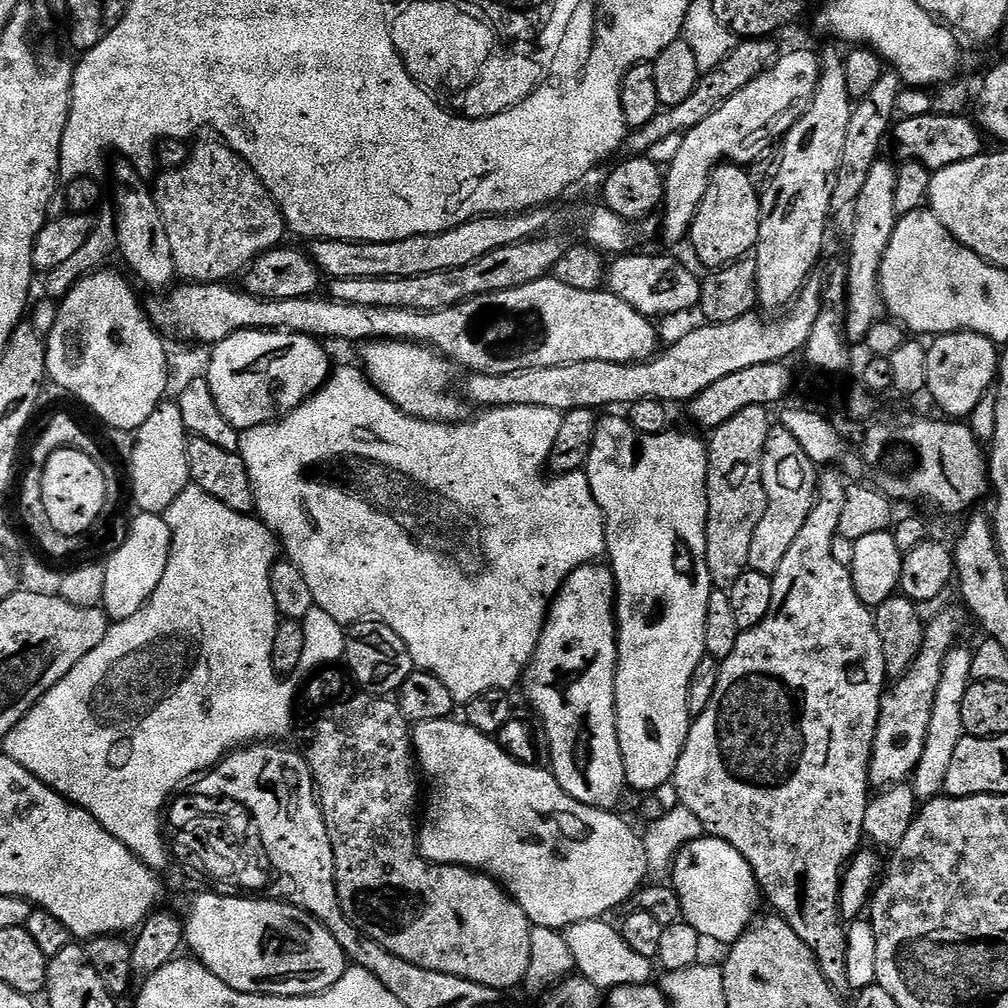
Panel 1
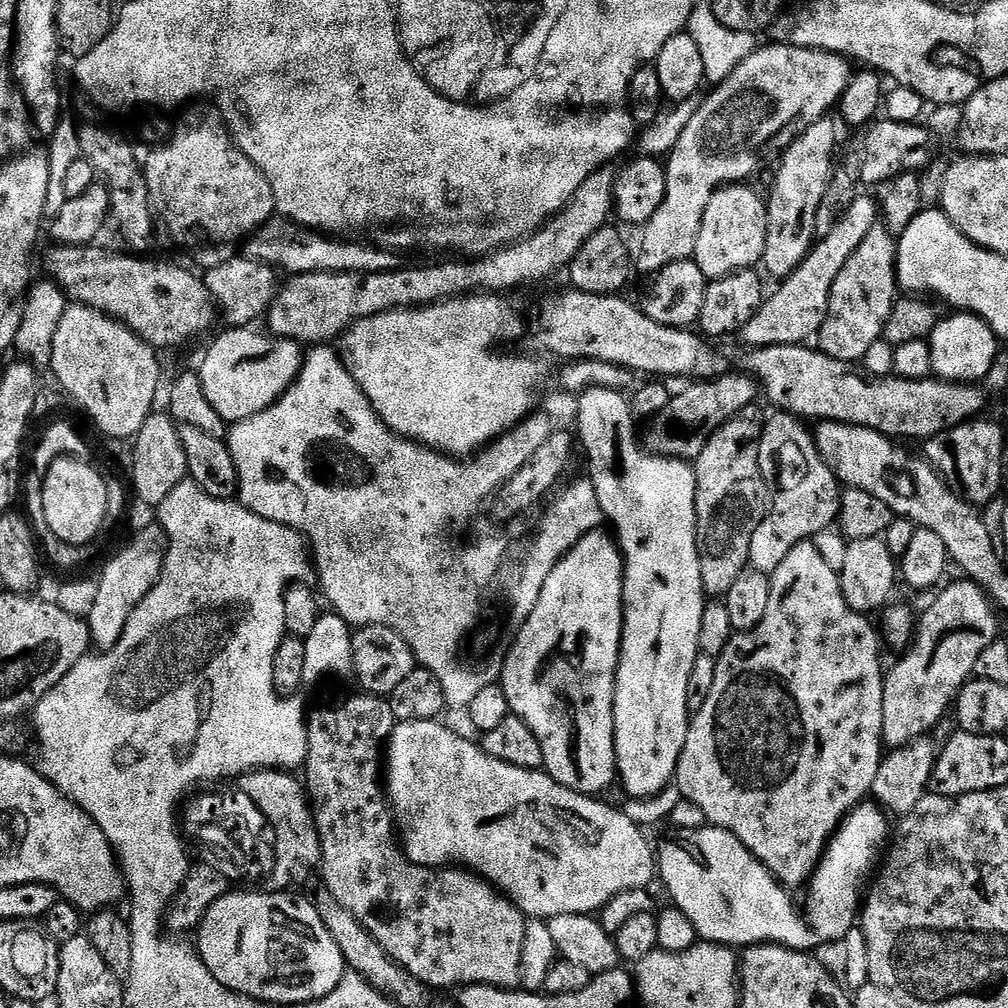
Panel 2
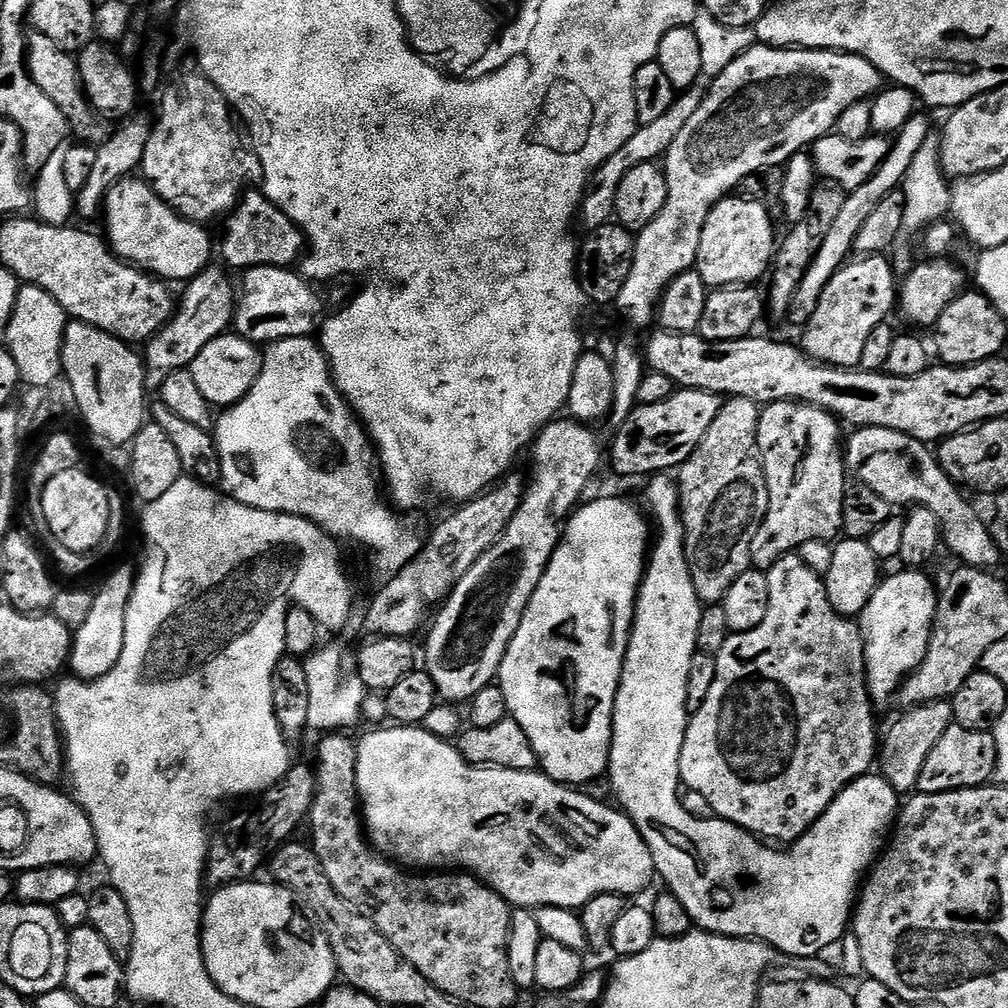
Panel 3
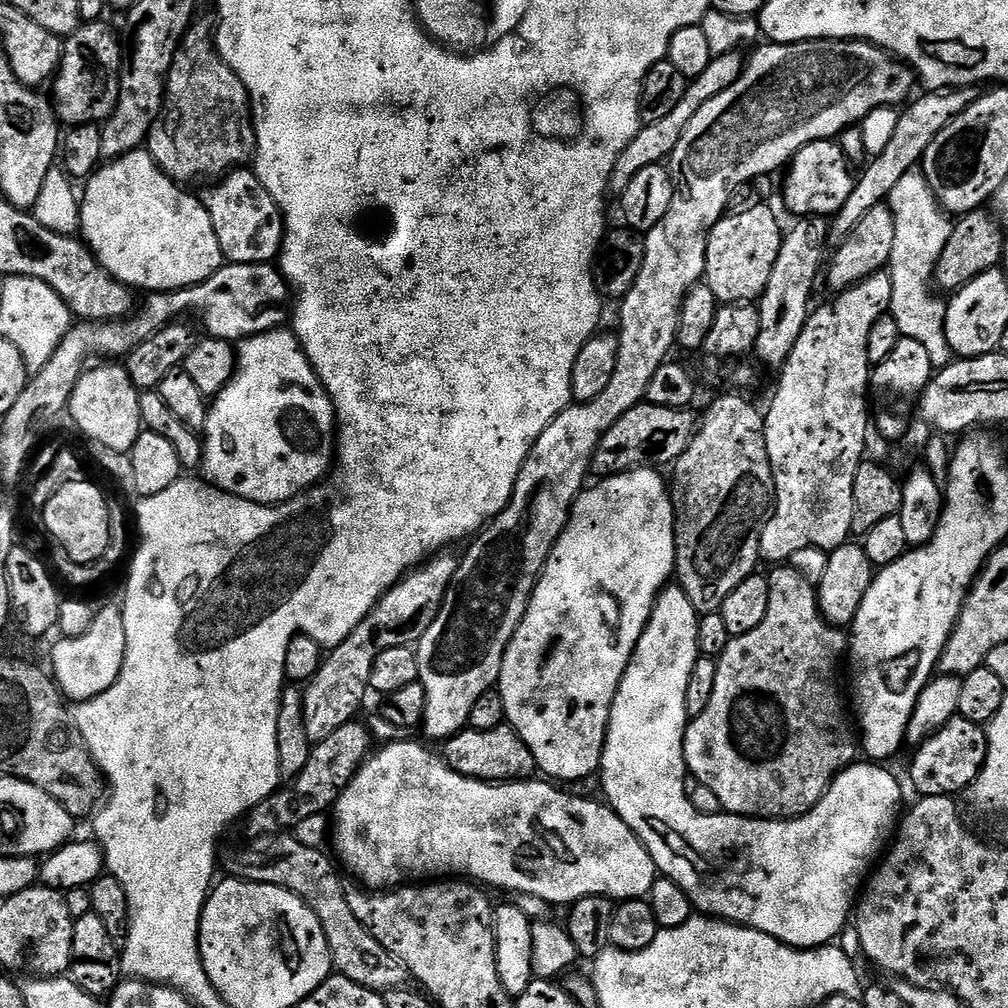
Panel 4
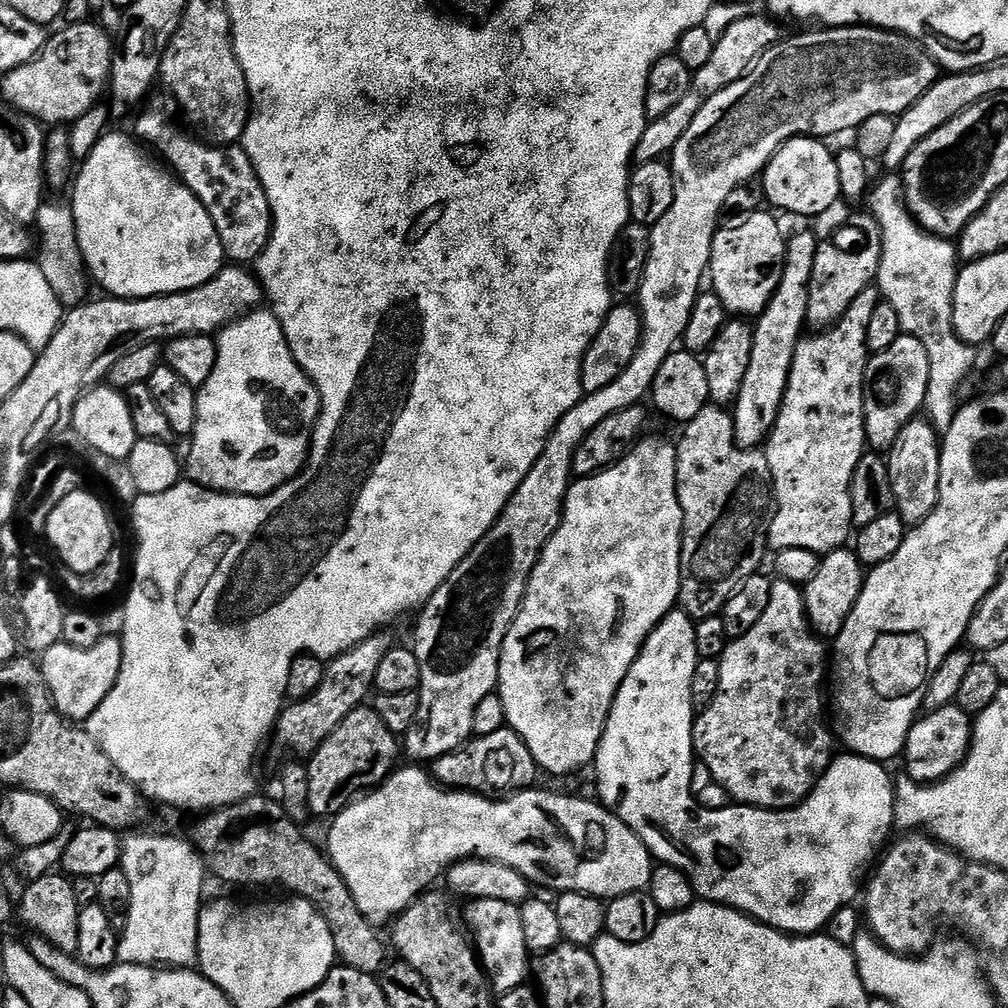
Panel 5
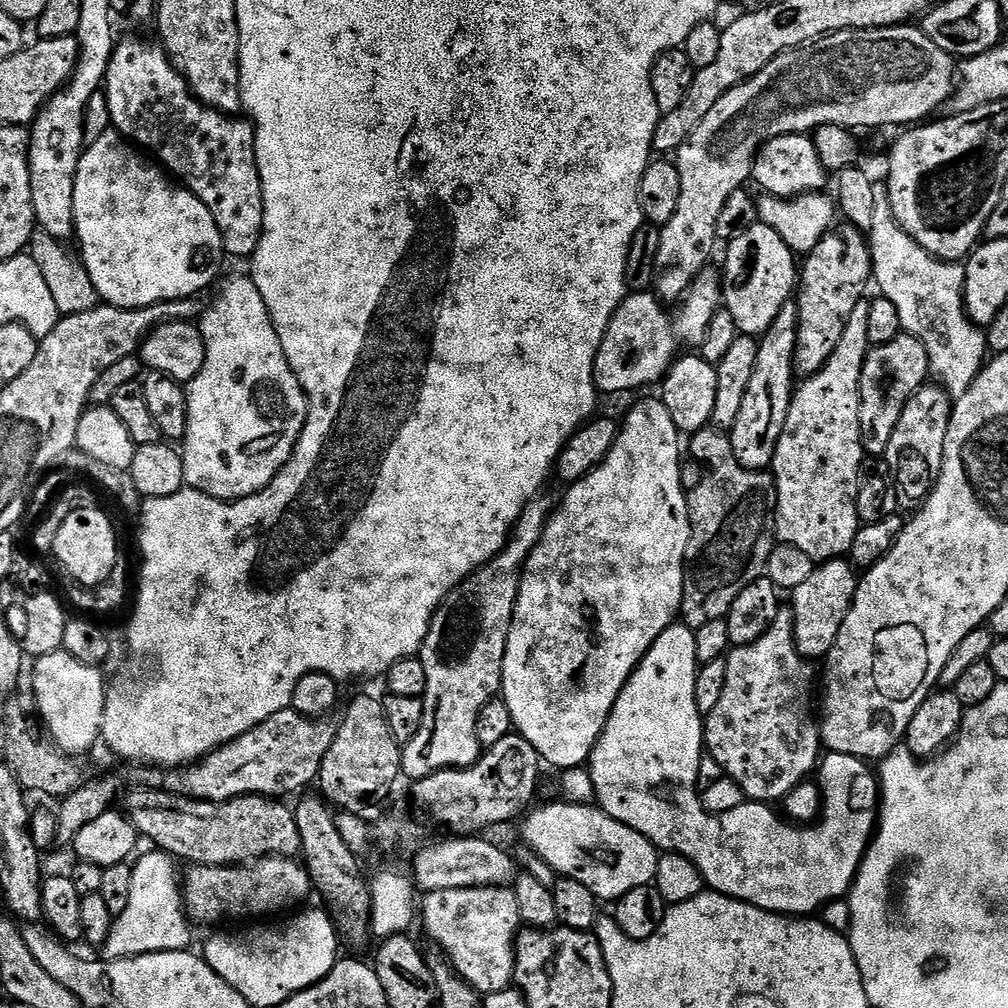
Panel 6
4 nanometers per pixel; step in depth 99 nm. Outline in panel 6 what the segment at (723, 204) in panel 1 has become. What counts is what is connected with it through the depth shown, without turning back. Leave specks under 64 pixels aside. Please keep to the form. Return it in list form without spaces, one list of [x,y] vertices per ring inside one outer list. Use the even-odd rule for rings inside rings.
[[[757,222],[746,230],[746,234],[738,234],[738,238],[727,241],[728,253],[724,256],[724,272],[722,271],[722,304],[730,310],[734,317],[734,326],[738,326],[741,336],[764,335],[766,330],[778,318],[778,310],[793,299],[798,288],[798,260],[792,249],[778,238],[778,234],[770,226]]]

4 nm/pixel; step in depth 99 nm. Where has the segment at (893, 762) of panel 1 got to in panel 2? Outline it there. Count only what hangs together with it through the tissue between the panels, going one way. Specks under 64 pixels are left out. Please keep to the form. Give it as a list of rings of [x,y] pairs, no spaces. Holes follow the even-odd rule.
[[[959,579],[953,584],[945,583],[935,593],[932,605],[915,625],[914,639],[901,655],[905,656],[887,669],[882,694],[882,734],[889,749],[927,737],[931,728],[939,726],[940,719],[947,712],[949,715],[961,686],[973,679],[974,662],[978,662],[982,650],[1001,635],[1002,620],[989,596],[971,580]]]

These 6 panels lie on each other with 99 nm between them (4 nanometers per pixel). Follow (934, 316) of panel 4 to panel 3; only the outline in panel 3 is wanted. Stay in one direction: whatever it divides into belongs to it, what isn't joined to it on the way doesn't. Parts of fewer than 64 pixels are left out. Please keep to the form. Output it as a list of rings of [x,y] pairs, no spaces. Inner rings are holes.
[[[929,134],[926,142],[918,146],[918,154],[914,154],[914,162],[910,162],[910,170],[906,170],[906,178],[902,185],[904,193],[904,221],[900,231],[900,239],[894,245],[894,268],[897,273],[907,274],[914,267],[912,248],[908,243],[919,237],[921,233],[939,224],[951,213],[952,189],[949,177],[940,169],[940,136]]]

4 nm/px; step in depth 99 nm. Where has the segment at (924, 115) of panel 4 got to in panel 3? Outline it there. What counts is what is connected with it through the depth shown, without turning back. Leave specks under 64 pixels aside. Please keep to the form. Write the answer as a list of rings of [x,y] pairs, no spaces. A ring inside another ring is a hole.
[[[914,114],[895,134],[882,166],[878,166],[878,170],[874,170],[874,174],[870,174],[870,178],[866,182],[862,182],[862,186],[858,186],[858,190],[845,195],[842,210],[839,212],[838,218],[834,218],[834,226],[830,226],[830,230],[826,230],[826,239],[822,241],[822,250],[818,250],[814,262],[810,262],[810,266],[792,299],[790,320],[793,320],[797,326],[808,323],[818,306],[818,298],[822,298],[822,290],[826,290],[826,282],[830,282],[830,278],[834,278],[834,274],[839,268],[849,263],[856,246],[858,232],[865,225],[866,218],[870,218],[870,214],[874,214],[874,206],[878,206],[878,202],[882,202],[882,198],[886,198],[903,185],[906,170],[910,170],[910,162],[914,162],[914,154],[918,154],[918,146],[922,146],[922,142],[926,142],[929,134],[930,128],[928,128],[927,118],[920,116],[920,114]]]

